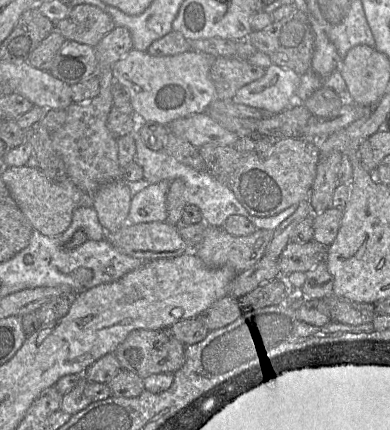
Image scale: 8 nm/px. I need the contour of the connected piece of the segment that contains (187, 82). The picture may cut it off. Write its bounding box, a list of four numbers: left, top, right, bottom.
[111,49,217,126]

